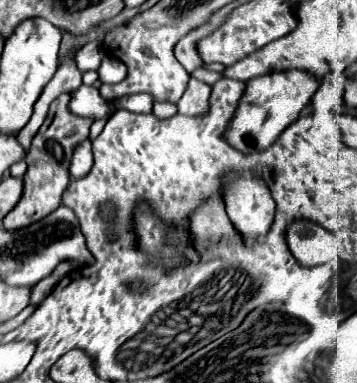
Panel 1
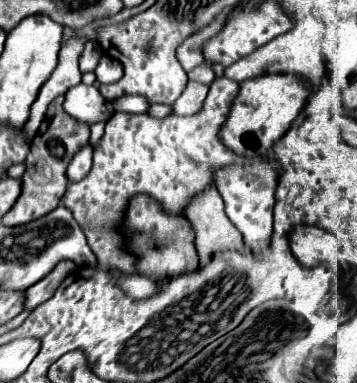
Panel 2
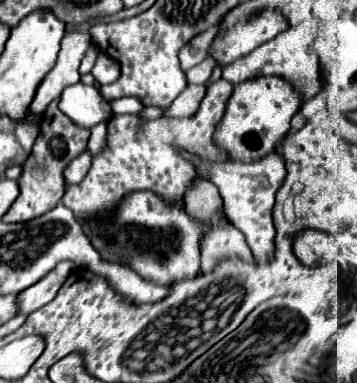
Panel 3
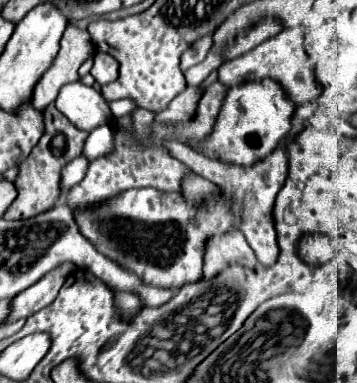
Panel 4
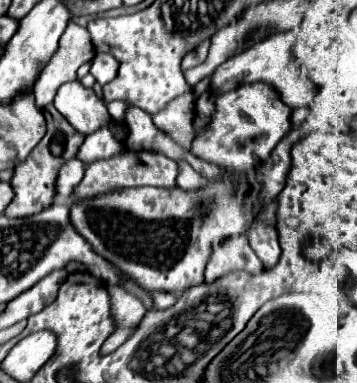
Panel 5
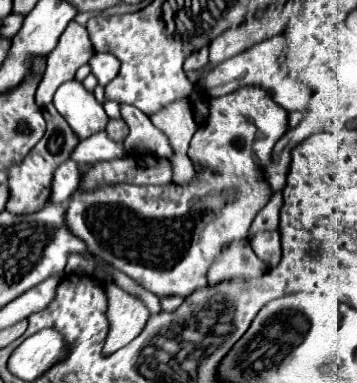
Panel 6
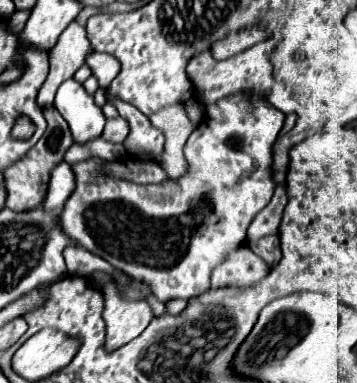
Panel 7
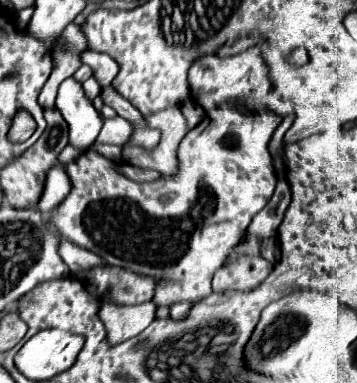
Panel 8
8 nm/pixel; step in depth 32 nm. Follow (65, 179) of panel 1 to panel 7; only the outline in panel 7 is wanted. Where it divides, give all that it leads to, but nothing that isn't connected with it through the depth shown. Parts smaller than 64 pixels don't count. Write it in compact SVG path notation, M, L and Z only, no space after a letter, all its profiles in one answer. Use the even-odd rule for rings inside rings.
M46 108L44 118L48 122L48 128L44 136L38 140L36 146L32 146L16 164L10 164L2 174L4 174L4 190L6 190L6 206L10 210L22 212L22 210L34 210L40 206L46 194L46 184L50 178L50 170L62 162L62 154L66 148L72 146L72 136L66 120L56 112L56 108Z

